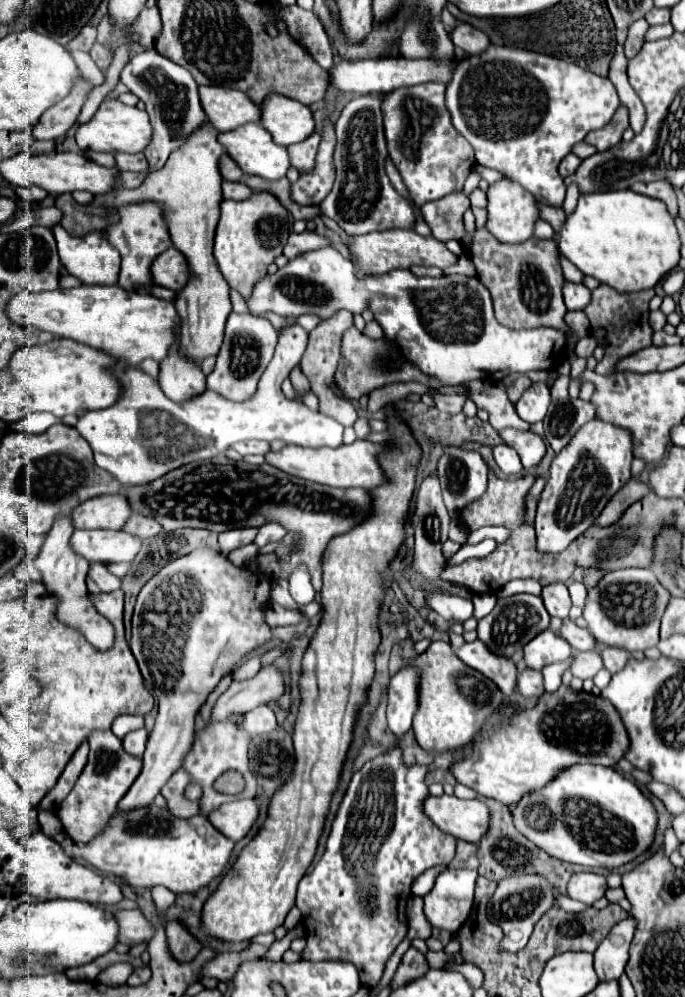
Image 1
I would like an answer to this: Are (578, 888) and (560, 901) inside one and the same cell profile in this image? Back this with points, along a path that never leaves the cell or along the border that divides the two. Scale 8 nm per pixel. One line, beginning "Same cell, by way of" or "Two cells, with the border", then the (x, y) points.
Two cells, with the border (566, 893), (566, 895), (569, 896), (569, 898), (572, 898), (573, 900), (578, 900), (578, 903), (583, 903), (587, 908)

